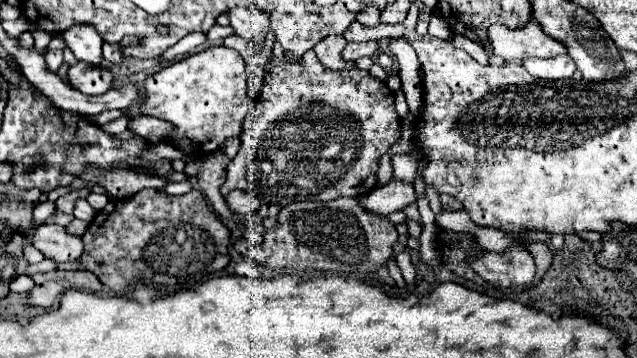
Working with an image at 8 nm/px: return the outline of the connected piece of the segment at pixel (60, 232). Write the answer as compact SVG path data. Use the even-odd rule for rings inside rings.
M42 224L32 238L32 246L54 262L77 260L84 250L81 237L68 234L58 224Z

